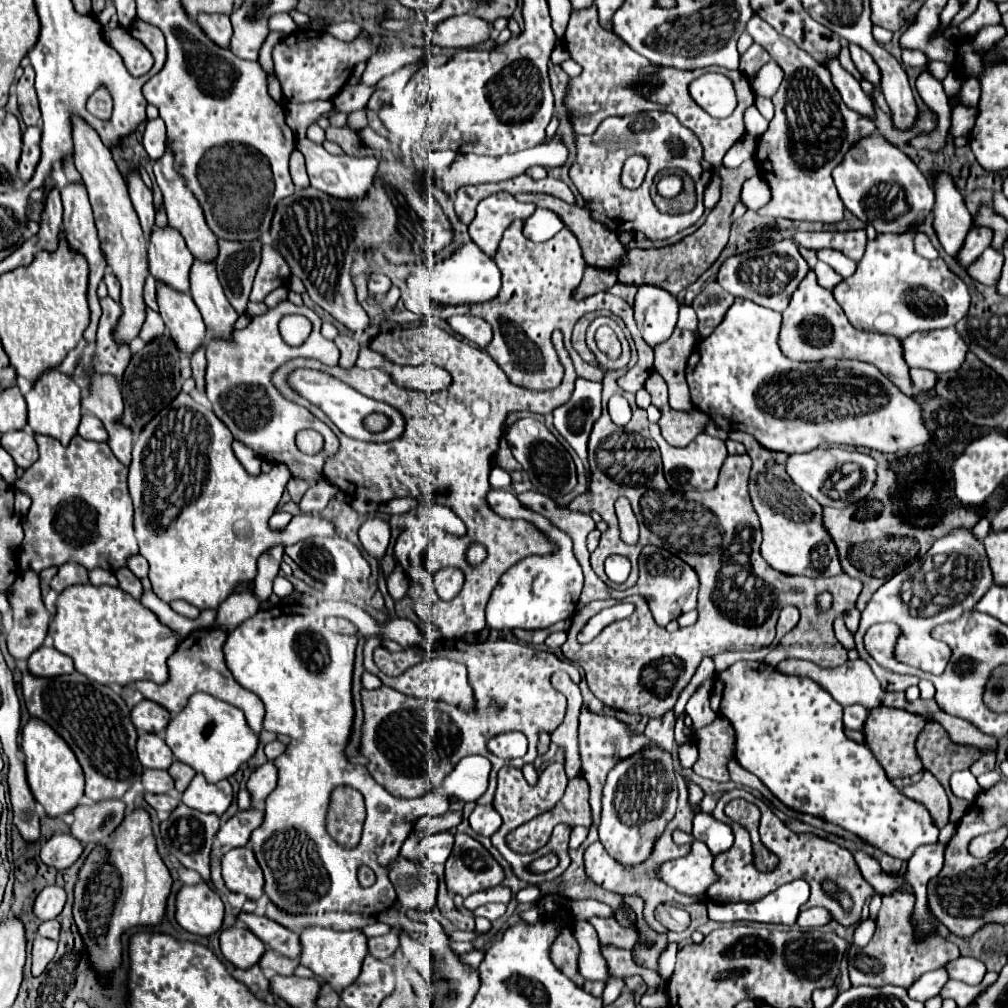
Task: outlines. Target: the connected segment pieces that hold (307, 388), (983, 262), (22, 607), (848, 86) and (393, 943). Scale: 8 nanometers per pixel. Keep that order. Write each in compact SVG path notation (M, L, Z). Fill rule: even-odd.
M299 369L295 371L291 377L291 387L295 391L299 391L305 399L309 399L313 405L317 405L345 435L367 442L377 441L393 441L397 439L401 433L403 433L403 417L397 409L393 409L391 405L387 403L376 401L375 399L367 398L361 393L357 393L353 387L349 387L347 383L331 377L331 375L325 375L325 373L319 373L319 371L309 371L309 369ZM371 413L383 413L387 415L389 419L389 427L383 429L381 433L373 433L365 429L363 421L371 415Z
M989 247L985 253L981 253L981 257L975 263L967 267L967 273L981 285L995 285L1001 275L1001 267L1003 267L1003 255Z
M25 571L21 573L13 587L7 591L11 609L13 609L13 629L7 633L7 647L9 653L17 659L17 661L27 661L29 655L33 651L37 651L43 645L43 639L47 635L47 625L49 625L49 611L45 609L43 601L41 601L41 593L39 593L39 573L35 571Z
M833 59L829 63L829 71L831 71L831 77L833 77L833 85L837 87L837 91L841 93L843 97L843 103L861 113L863 117L875 121L875 109L873 109L873 101L863 93L861 85L857 79L853 79L853 75L849 75L841 65L839 65L839 59Z
M387 933L383 937L373 937L369 939L369 953L375 957L375 959L389 959L395 951L399 949L399 937L397 933Z

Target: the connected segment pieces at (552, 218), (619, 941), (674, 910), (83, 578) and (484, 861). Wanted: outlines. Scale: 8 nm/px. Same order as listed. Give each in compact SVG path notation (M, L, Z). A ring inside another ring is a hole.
M535 209L531 217L523 221L523 235L533 243L543 243L553 239L565 225L549 209Z
M615 917L611 919L589 919L591 925L593 925L597 932L599 941L603 945L615 945L615 947L621 947L621 949L633 949L637 945L637 935L639 931L635 927L625 927L621 925Z
M659 905L655 909L655 919L675 933L681 933L689 927L689 913L675 905Z
M63 563L57 571L57 575L51 579L51 589L55 589L57 593L61 593L63 589L77 585L77 583L87 583L87 569L81 567L79 563Z
M455 833L453 851L445 863L445 883L455 895L469 897L475 891L495 887L503 881L503 869L491 853L473 837Z

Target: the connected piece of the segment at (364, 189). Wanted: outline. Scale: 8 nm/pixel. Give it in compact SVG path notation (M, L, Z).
M301 139L297 143L297 147L301 147L301 153L305 155L307 161L307 173L311 179L311 187L335 197L335 199L343 199L343 201L355 201L355 199L363 199L369 195L373 183L375 183L375 175L379 171L381 159L377 157L351 157L351 155L331 155L329 151L325 151L323 145L311 143L309 139Z

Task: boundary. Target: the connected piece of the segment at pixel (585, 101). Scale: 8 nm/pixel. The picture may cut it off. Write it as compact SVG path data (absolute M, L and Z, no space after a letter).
M595 5L587 9L575 9L571 11L571 19L565 33L565 47L569 55L583 67L579 77L569 79L569 89L565 93L565 107L569 109L569 121L577 135L593 135L597 125L611 115L623 117L631 113L641 113L649 109L665 109L691 129L701 145L703 145L703 157L711 167L721 167L721 161L725 153L731 149L733 143L737 143L745 133L743 113L747 107L753 105L755 95L749 87L749 79L741 75L739 71L729 71L731 83L737 93L737 109L727 119L713 119L707 115L695 101L691 99L687 87L697 75L703 75L705 71L679 71L669 67L659 67L649 63L645 57L637 55L623 39L619 39L615 33L609 33L599 27L597 23L597 11Z

